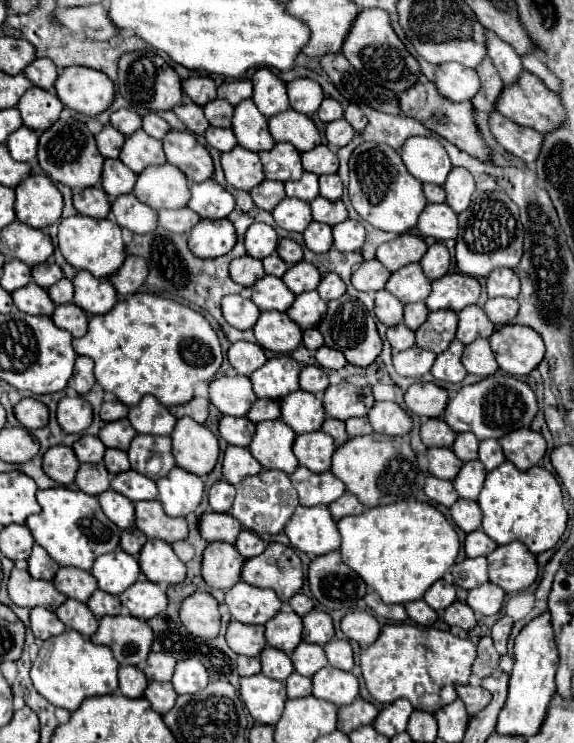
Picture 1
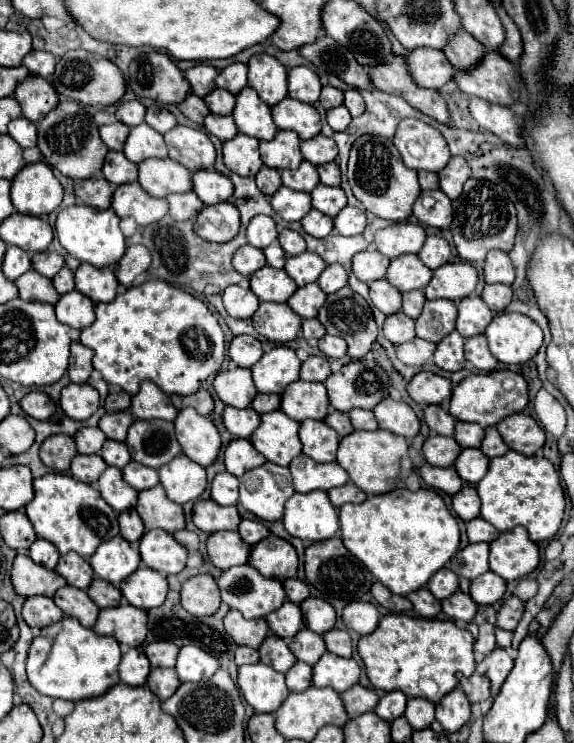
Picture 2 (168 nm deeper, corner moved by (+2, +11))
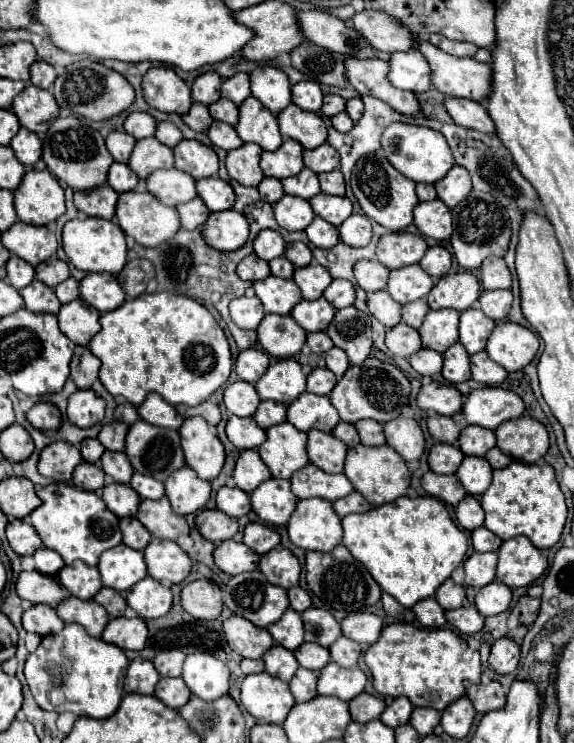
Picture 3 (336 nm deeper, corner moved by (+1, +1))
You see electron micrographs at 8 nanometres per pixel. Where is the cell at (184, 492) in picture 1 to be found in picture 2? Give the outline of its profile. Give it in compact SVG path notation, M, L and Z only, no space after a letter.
M186 455L174 457L168 465L160 467L160 483L170 501L180 505L194 501L206 489L206 471Z

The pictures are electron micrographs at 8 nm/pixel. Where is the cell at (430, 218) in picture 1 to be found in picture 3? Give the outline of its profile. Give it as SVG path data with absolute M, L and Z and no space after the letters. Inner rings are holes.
M425 201L415 207L415 225L425 237L433 237L437 241L447 241L453 233L453 219L449 207L439 201ZM435 233L435 235L429 235Z

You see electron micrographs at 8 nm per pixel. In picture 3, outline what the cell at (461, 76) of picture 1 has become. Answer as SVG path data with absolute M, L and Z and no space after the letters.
M415 49L391 53L387 79L393 87L413 93L423 93L431 87L429 65Z

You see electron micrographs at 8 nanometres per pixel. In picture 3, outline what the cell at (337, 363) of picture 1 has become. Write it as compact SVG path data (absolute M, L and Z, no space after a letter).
M333 347L331 351L325 353L325 361L327 361L327 367L337 375L337 377L343 377L343 373L347 371L349 367L349 361L347 361L347 355L343 349L337 349Z

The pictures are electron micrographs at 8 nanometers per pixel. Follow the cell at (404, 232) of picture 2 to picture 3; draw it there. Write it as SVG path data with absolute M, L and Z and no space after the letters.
M387 233L377 243L377 259L387 269L401 269L419 263L427 251L427 241L413 233Z

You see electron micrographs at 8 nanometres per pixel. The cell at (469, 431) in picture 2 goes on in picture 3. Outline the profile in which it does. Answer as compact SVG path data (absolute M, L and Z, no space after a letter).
M467 425L461 431L459 437L459 447L465 455L475 455L475 457L485 457L489 449L495 447L495 433L485 427L477 425Z

